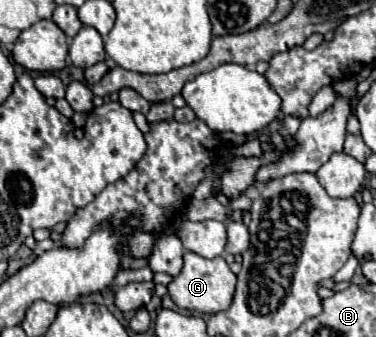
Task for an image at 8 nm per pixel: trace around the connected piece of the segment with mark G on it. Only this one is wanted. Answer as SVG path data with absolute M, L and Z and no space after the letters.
M185 251L183 269L179 275L173 277L173 281L167 285L167 289L169 289L169 295L175 301L175 305L181 309L197 311L197 313L219 313L219 311L229 309L229 305L233 301L233 293L235 293L235 283L237 283L237 277L231 273L231 269L223 257L205 259L197 253Z

